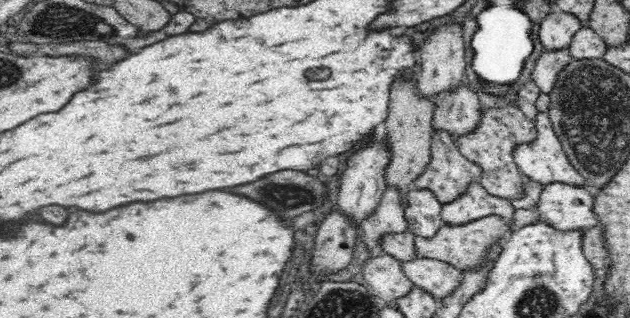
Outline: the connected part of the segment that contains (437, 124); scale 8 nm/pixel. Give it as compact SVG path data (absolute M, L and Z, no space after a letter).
M467 80L459 91L442 95L434 104L431 119L433 133L446 132L457 140L477 132L483 111Z

